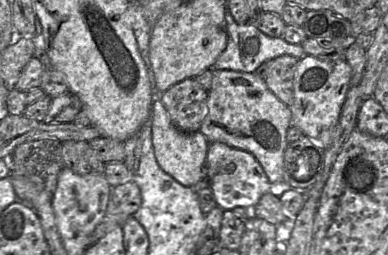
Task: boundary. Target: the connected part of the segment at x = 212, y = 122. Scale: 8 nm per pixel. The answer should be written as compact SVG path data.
M214 70L213 83L208 94L207 114L199 131L203 133L209 144L222 142L251 153L261 164L271 185L286 184L283 177L284 153L288 144L286 133L292 125L291 108L281 102L268 88L266 83L255 73Z

